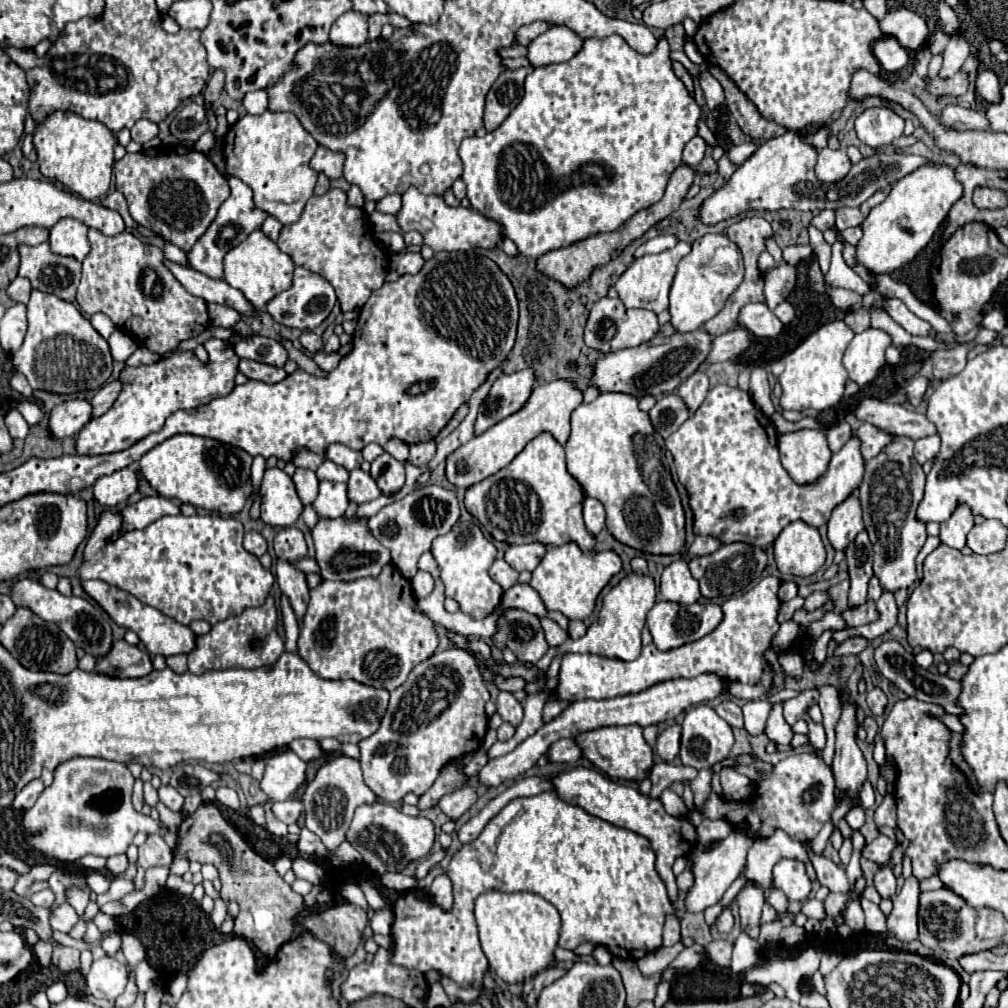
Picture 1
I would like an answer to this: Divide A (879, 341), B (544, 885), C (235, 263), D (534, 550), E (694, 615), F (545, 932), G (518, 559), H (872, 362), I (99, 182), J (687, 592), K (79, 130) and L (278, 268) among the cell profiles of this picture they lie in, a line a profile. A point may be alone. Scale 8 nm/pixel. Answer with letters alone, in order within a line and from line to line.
A H
B
C L
D G
E
F
I K
J

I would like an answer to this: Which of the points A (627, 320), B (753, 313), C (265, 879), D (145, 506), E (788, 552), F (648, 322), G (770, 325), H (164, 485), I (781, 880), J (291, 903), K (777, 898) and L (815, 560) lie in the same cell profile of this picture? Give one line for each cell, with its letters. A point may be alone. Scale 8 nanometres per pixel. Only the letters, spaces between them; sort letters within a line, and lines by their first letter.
A F
B G
C J
D
E L
H
I
K

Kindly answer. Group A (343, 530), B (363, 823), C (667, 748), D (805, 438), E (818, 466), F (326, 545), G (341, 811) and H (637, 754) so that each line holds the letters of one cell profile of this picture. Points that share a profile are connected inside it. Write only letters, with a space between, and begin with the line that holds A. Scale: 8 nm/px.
A F
B
C
D E
G
H

